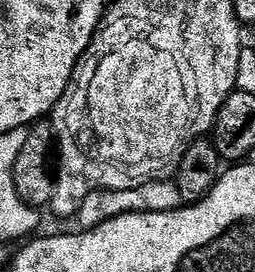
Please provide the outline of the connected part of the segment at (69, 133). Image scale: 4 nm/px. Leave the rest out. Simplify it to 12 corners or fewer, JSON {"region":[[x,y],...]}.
{"region":[[74,74],[49,115],[49,209],[74,219],[103,178],[82,142],[93,74]]}

